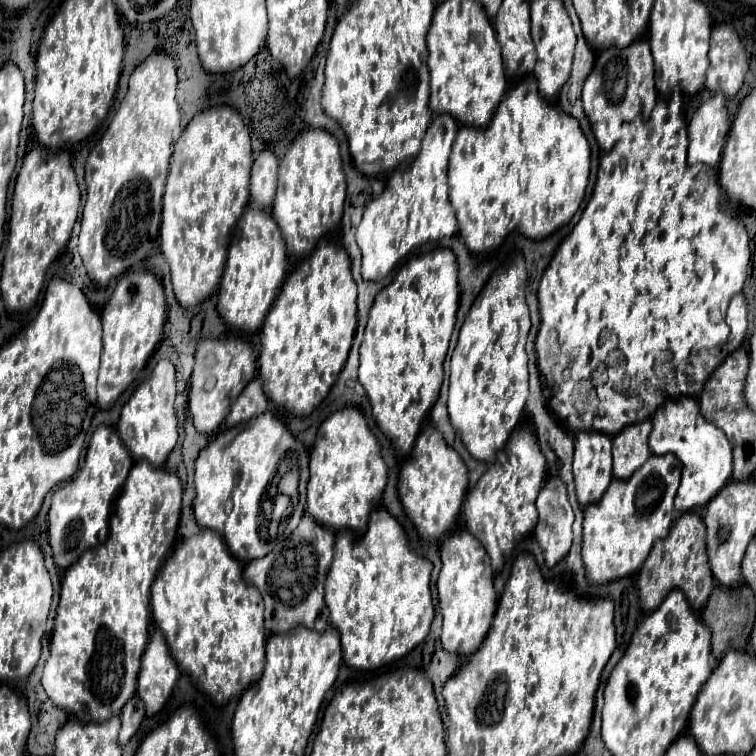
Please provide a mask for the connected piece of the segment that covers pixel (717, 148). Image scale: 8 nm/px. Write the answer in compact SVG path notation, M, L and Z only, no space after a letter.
M714 94L710 100L702 102L694 112L688 126L688 164L708 164L718 166L720 154L730 128L730 118L726 110L726 96Z

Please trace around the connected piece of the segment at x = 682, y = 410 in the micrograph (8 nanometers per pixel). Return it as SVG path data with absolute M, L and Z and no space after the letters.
M690 396L682 400L666 400L666 404L662 404L658 412L654 412L652 424L652 454L672 452L682 462L682 482L674 500L676 510L682 512L696 506L706 506L716 496L716 492L730 480L732 474L732 446L726 440L724 432L702 416L698 402Z

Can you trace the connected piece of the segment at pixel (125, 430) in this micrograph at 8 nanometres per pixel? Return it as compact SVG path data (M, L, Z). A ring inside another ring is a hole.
M168 358L158 360L152 376L144 380L128 398L128 402L120 410L118 434L134 460L148 460L154 466L162 466L176 446L178 440L178 418L174 410L176 400L176 368Z

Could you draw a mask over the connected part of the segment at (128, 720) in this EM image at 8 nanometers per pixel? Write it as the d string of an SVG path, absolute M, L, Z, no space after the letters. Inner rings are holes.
M132 696L124 704L124 708L120 712L120 718L122 718L122 730L120 730L118 742L120 742L120 746L124 746L136 734L136 730L140 728L140 722L144 718L144 704L142 704L142 700L138 696Z

